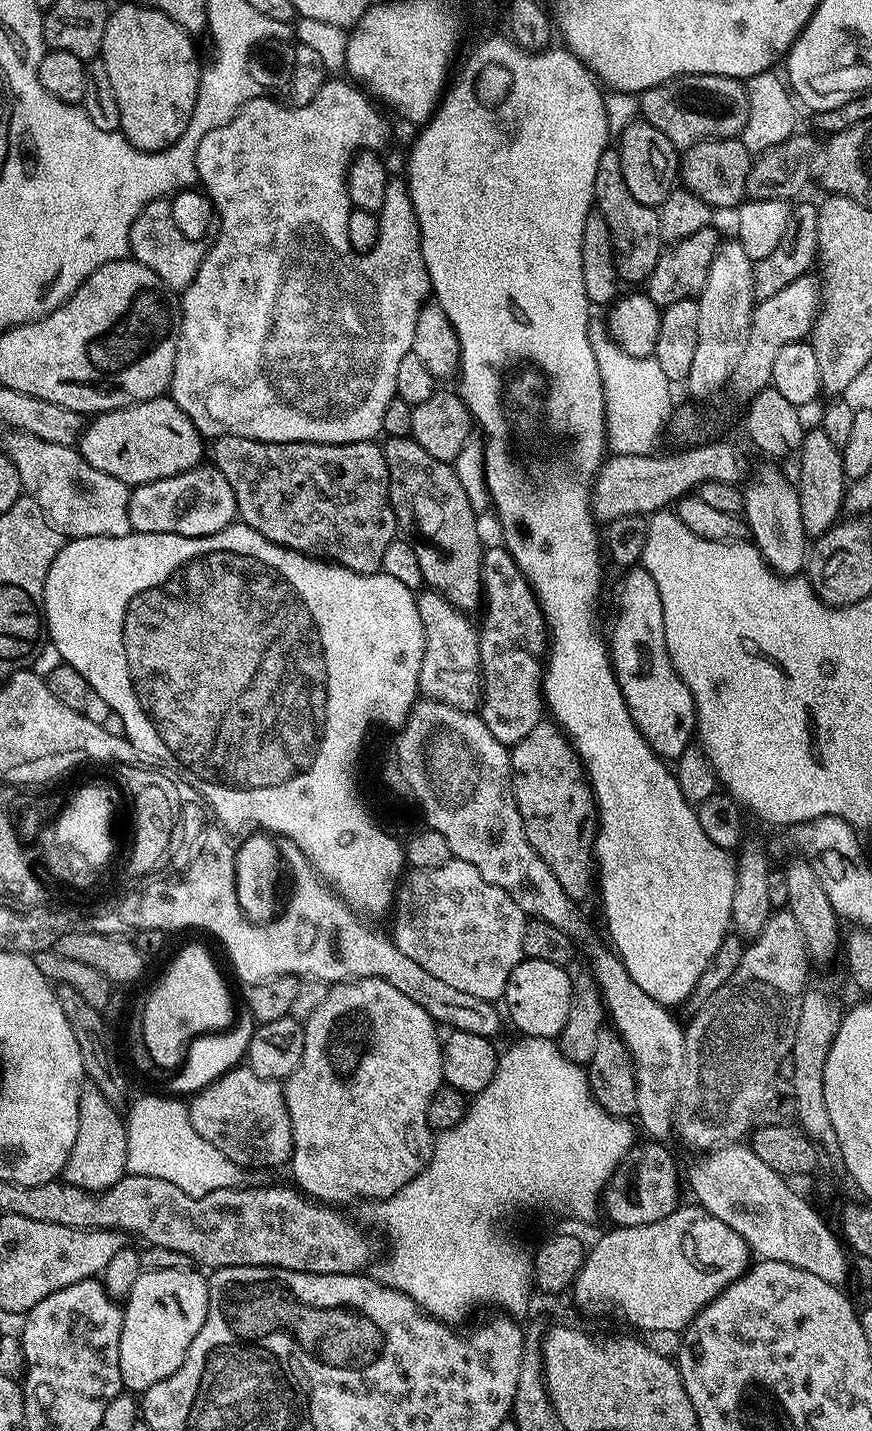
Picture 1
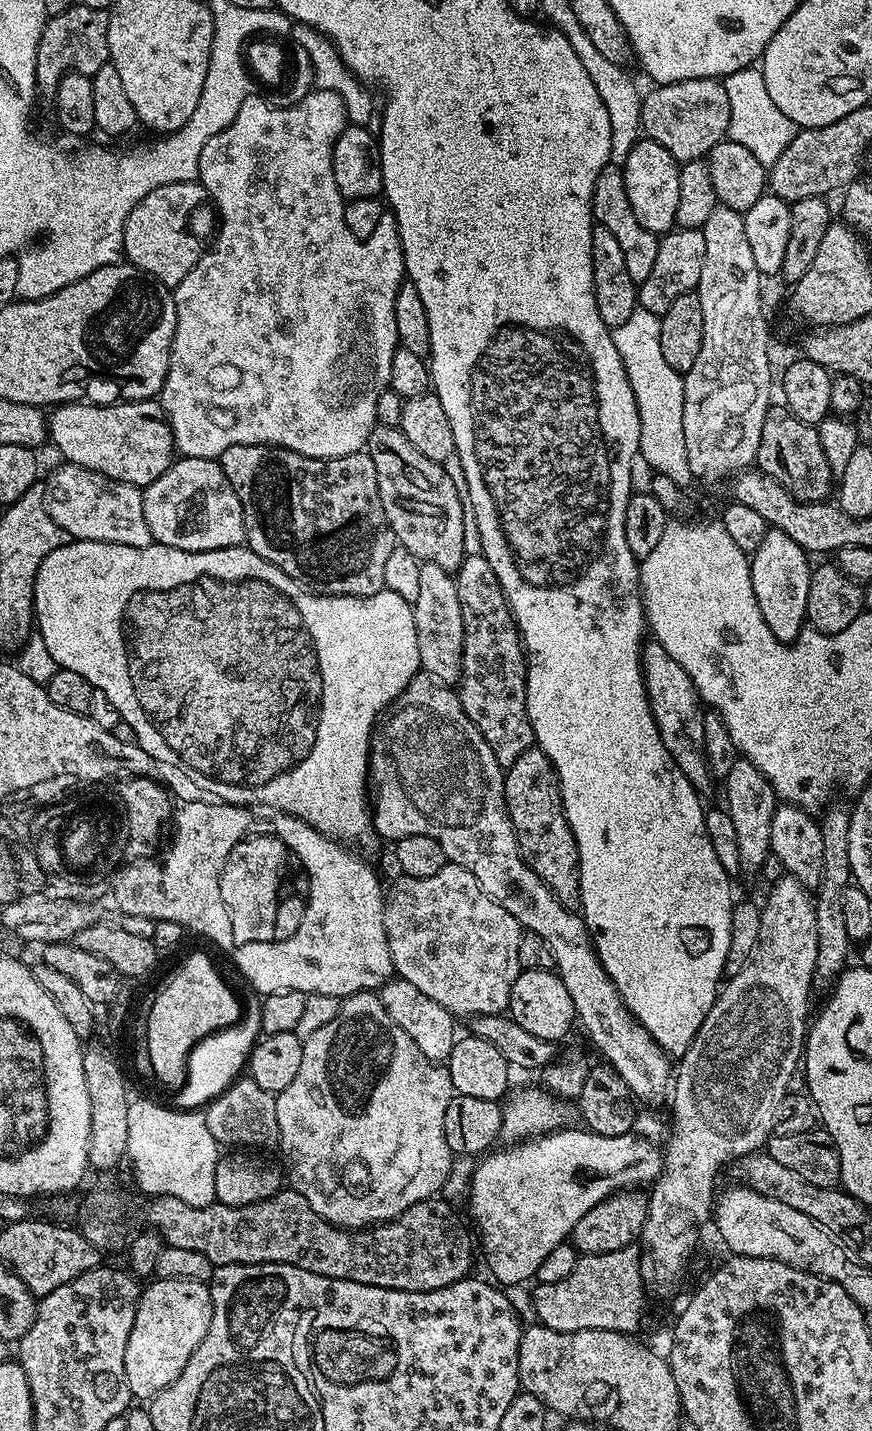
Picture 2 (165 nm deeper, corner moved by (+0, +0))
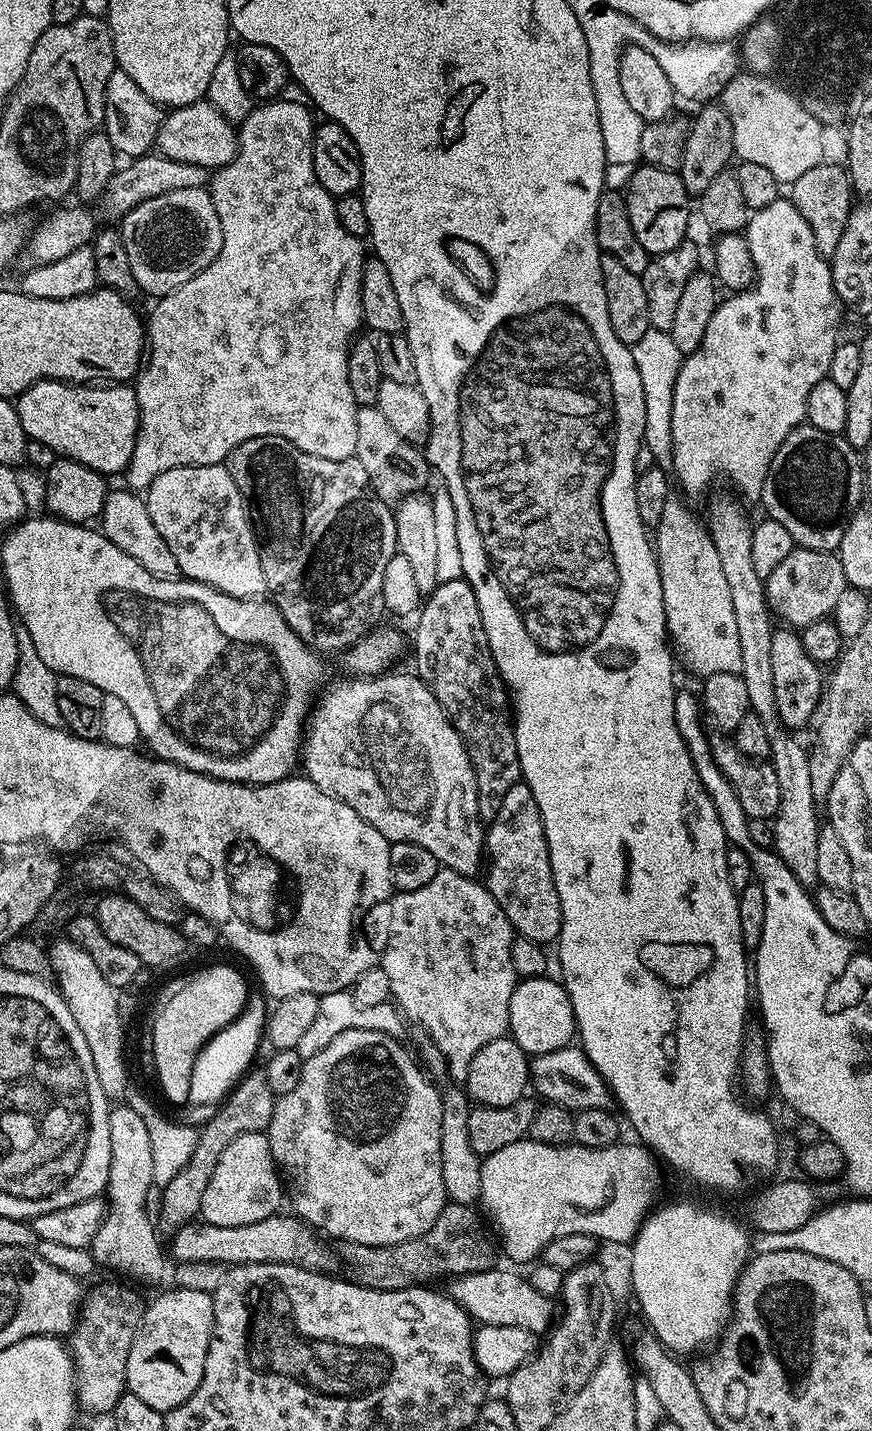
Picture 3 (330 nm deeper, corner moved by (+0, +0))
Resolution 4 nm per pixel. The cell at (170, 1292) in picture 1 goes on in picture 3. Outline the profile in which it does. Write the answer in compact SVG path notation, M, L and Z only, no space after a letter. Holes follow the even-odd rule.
M169 1287L169 1292L164 1292L156 1301L149 1303L144 1310L144 1317L140 1323L140 1328L136 1332L134 1342L130 1346L130 1358L126 1358L126 1388L127 1391L133 1392L138 1398L142 1398L142 1402L146 1402L146 1406L154 1406L154 1410L162 1413L168 1413L178 1406L182 1406L182 1402L186 1402L190 1398L190 1394L194 1394L194 1390L198 1390L198 1386L202 1382L202 1374L206 1366L206 1354L208 1353L208 1343L212 1337L212 1327L214 1326L214 1306L212 1305L212 1296L202 1290L186 1290L185 1288Z

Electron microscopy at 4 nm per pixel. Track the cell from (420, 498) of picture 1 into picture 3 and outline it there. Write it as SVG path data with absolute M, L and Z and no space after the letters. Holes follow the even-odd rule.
M376 406L357 407L358 442L354 459L362 462L366 469L370 486L376 491L376 497L389 506L399 505L401 502L420 494L424 487L427 489L430 465L425 453L417 445L408 444L390 427L390 422L381 414Z

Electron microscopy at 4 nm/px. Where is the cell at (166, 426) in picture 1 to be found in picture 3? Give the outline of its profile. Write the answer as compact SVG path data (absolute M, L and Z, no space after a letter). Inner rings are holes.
M39 380L15 401L14 407L28 440L37 440L56 453L101 474L123 473L132 461L136 436L140 433L140 407L135 387L120 382L115 386L73 386L58 380Z

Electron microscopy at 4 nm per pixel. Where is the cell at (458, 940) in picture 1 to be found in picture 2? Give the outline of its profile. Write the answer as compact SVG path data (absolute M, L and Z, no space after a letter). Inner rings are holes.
M445 862L442 870L430 874L430 878L403 874L397 877L392 885L387 885L384 897L384 929L395 975L416 986L422 995L433 999L456 1018L501 1015L508 1007L510 990L522 971L518 962L518 942L522 935L518 918L487 896L474 874L462 864Z

